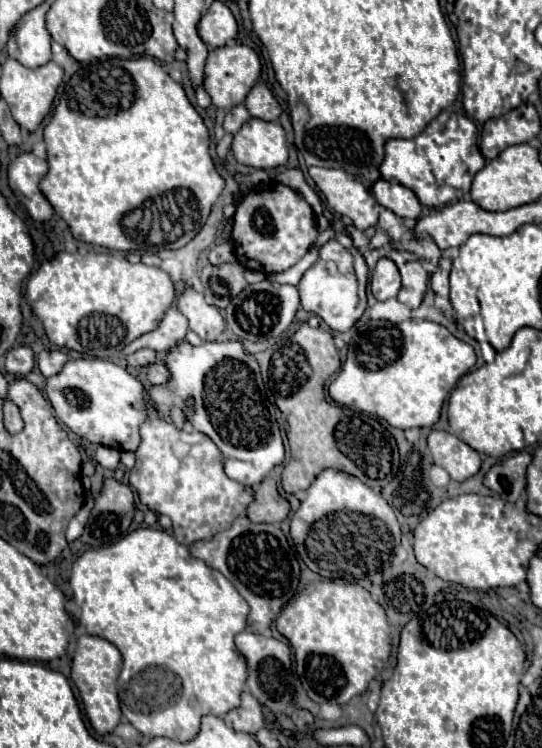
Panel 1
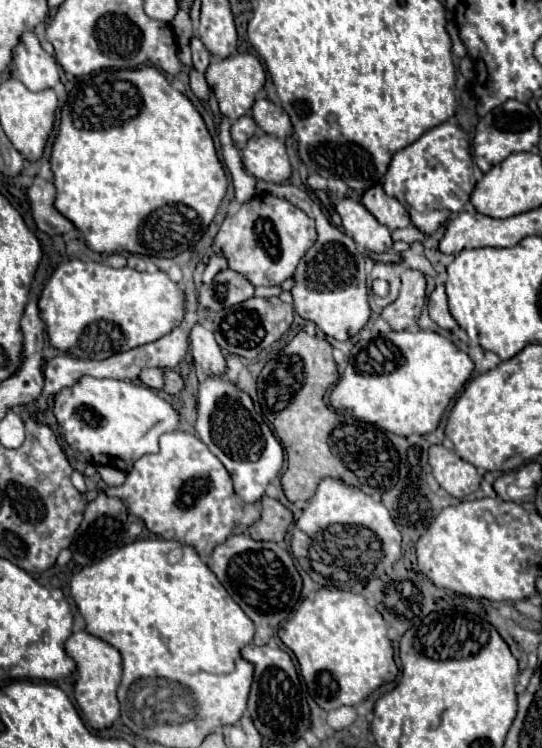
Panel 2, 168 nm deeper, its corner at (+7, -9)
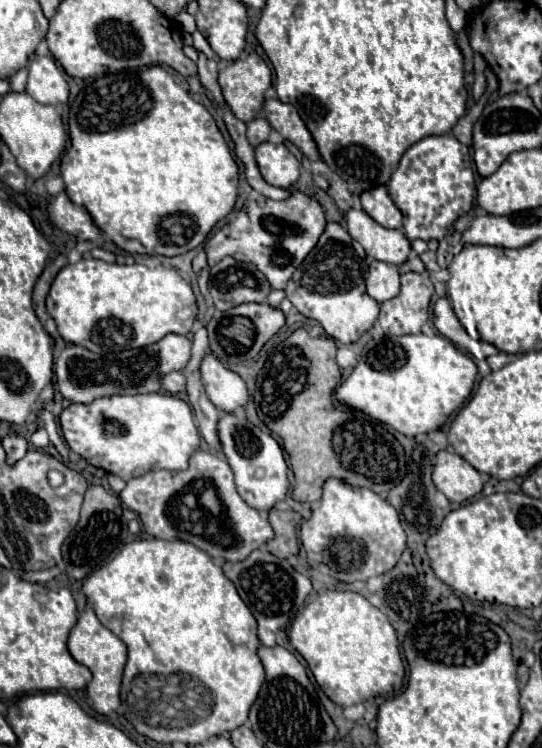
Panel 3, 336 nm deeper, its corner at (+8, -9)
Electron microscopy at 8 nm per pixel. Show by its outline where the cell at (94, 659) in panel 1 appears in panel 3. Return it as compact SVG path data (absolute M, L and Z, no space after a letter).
M88 608L80 614L78 624L72 628L68 636L68 650L76 662L84 664L92 672L92 680L88 682L88 688L86 688L92 708L102 716L108 716L110 712L114 712L120 706L120 682L122 682L124 664L126 664L124 642L120 642L108 628L104 628L98 622L92 608Z

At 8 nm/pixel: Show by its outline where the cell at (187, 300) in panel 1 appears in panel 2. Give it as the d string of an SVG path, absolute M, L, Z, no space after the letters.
M195 324L189 340L193 362L201 368L201 372L205 376L225 376L225 356L213 338L213 332L203 328L201 324Z

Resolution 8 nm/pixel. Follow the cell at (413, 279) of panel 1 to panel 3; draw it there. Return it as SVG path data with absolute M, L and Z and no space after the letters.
M404 272L400 294L380 306L380 326L384 334L418 334L428 320L428 306L434 286L428 272Z

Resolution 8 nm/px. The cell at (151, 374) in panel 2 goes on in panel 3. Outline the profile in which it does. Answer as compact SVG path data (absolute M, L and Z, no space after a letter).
M170 372L162 376L162 390L170 394L178 394L178 392L184 392L184 388L186 388L186 380L182 372Z

